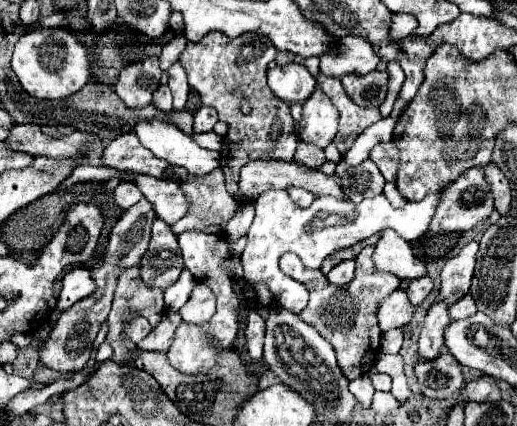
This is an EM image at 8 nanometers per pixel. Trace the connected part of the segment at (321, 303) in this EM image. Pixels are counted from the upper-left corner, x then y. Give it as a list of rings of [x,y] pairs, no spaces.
[[[365,246],[359,252],[359,256],[355,260],[357,274],[355,274],[353,282],[349,282],[345,286],[333,286],[319,270],[311,270],[307,266],[303,266],[303,262],[295,254],[281,256],[281,270],[285,274],[289,274],[291,278],[295,278],[297,282],[305,284],[311,294],[307,308],[299,314],[301,320],[311,324],[333,346],[337,364],[349,380],[361,376],[367,368],[365,358],[369,362],[369,358],[373,358],[379,350],[381,328],[377,326],[377,316],[375,316],[377,302],[381,302],[381,298],[389,296],[391,292],[395,292],[401,286],[401,280],[395,274],[381,272],[375,268],[373,258],[371,258],[373,250],[375,250],[375,246]]]

